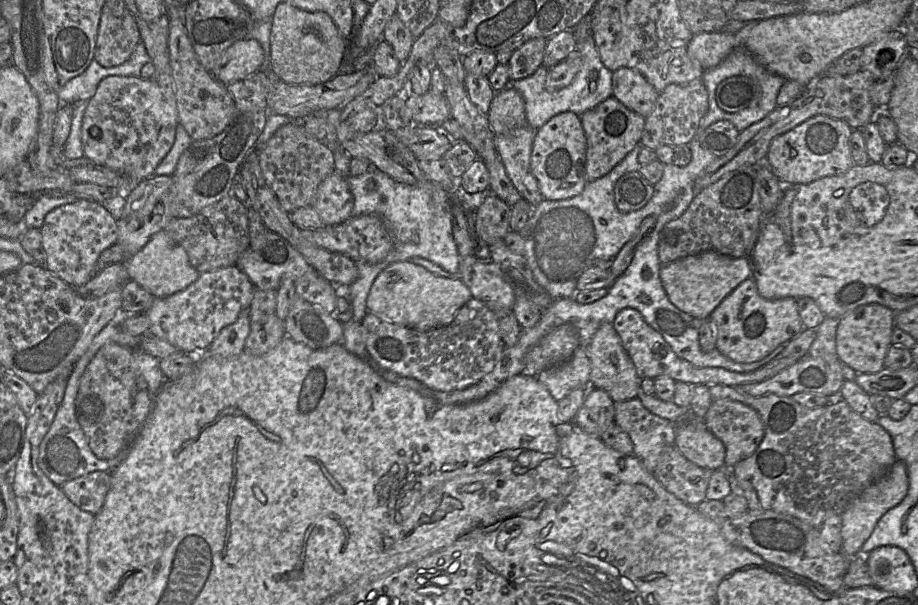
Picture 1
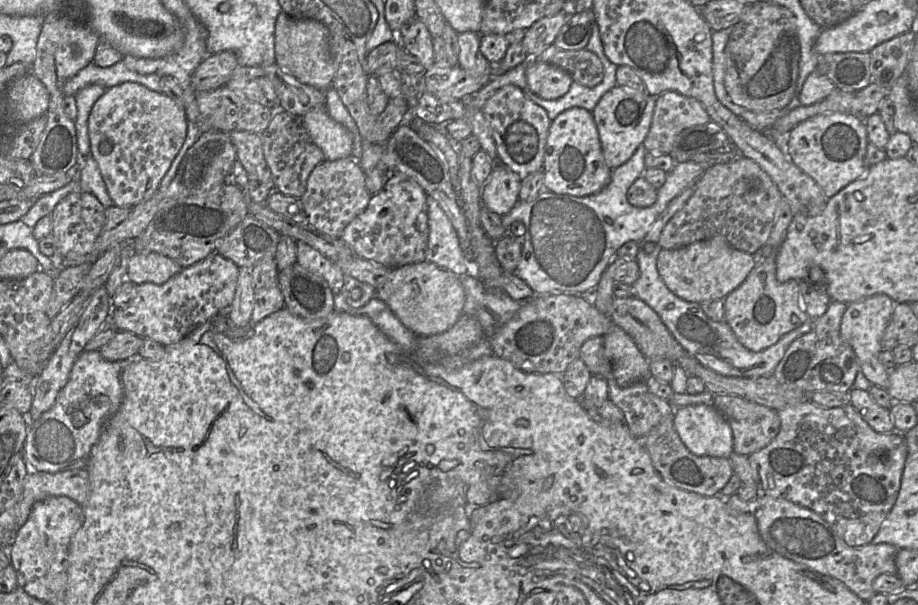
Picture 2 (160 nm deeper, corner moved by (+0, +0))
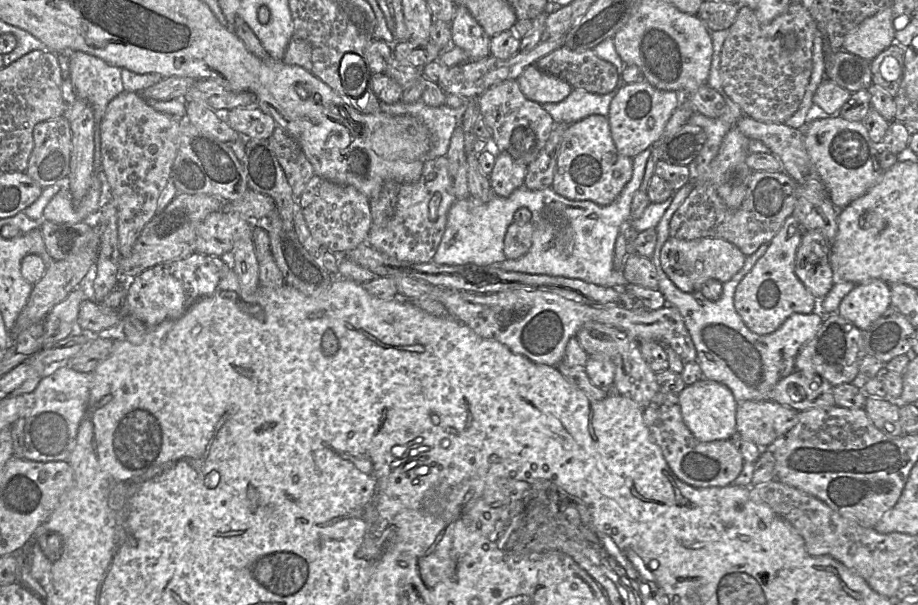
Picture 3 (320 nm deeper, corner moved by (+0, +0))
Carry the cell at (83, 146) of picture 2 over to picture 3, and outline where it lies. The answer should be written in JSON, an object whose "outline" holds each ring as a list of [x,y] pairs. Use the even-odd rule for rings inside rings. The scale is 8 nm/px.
{"outline":[[[85,52],[67,55],[69,78],[75,85],[79,99],[87,101],[94,113],[95,133],[109,102],[123,92],[121,68]]]}

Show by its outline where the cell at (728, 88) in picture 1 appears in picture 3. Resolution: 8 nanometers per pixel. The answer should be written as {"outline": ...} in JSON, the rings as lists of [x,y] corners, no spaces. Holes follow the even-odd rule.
{"outline":[[[791,3],[785,13],[776,17],[771,23],[767,25],[761,24],[750,8],[740,7],[736,21],[728,29],[728,31],[729,35],[724,42],[721,51],[721,78],[724,91],[737,105],[739,105],[744,115],[761,122],[785,124],[785,122],[798,110],[811,78],[811,74],[813,71],[813,43],[814,38],[819,34],[815,20],[812,18],[810,13],[802,6],[802,4],[798,3]]]}

